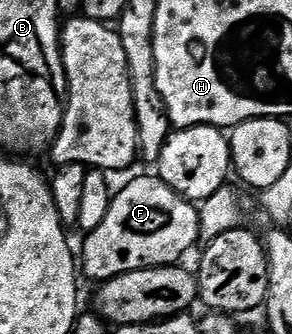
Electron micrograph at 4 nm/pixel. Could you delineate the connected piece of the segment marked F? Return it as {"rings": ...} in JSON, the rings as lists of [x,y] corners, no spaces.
{"rings":[[[138,177],[114,193],[114,201],[108,207],[108,215],[104,215],[104,223],[100,223],[100,227],[96,227],[91,233],[85,234],[84,240],[86,242],[82,245],[82,257],[80,253],[80,269],[83,274],[86,272],[94,283],[111,281],[113,277],[119,277],[128,271],[178,265],[181,257],[194,244],[199,244],[198,209],[195,202],[188,201],[176,191],[172,191],[172,187],[164,184],[161,177]]]}

